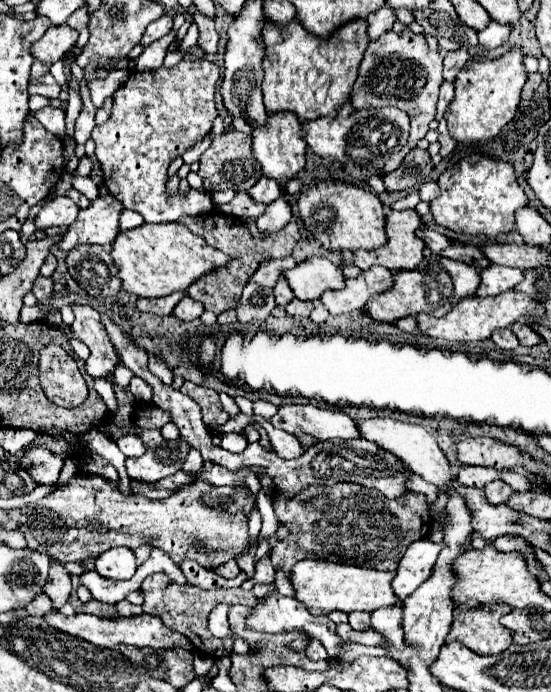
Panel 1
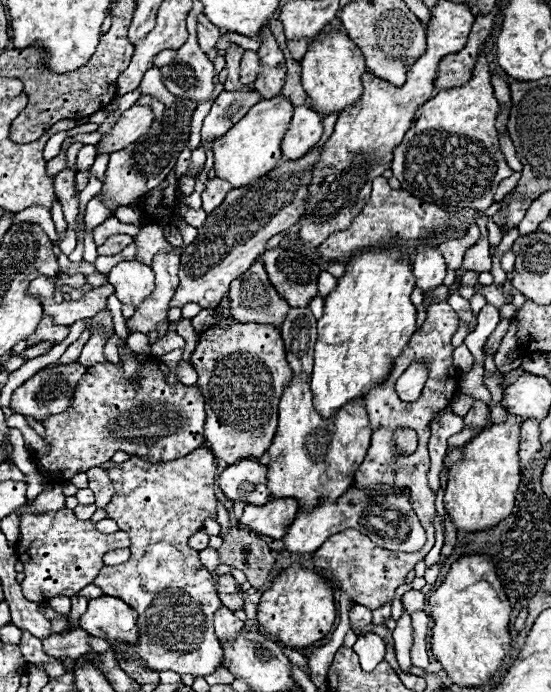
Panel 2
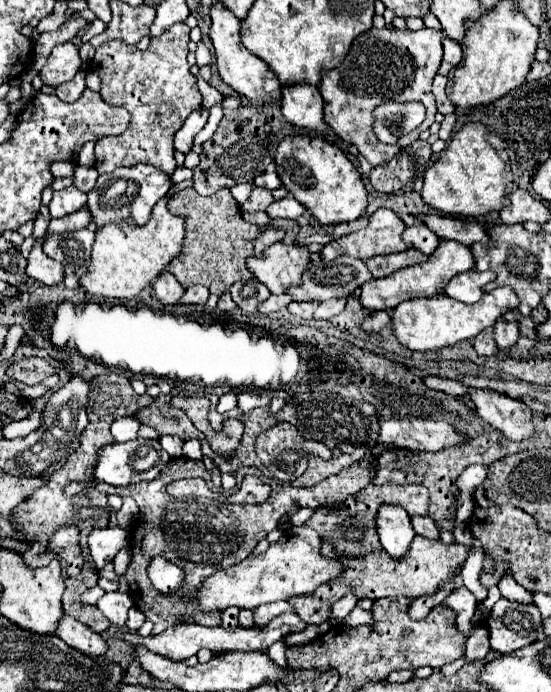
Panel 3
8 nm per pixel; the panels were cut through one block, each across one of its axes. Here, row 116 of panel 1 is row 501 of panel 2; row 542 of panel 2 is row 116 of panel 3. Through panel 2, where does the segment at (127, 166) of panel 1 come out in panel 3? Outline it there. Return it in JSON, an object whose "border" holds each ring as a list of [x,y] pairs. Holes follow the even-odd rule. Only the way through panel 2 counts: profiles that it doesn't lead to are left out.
{"border":[[[174,24],[162,36],[150,38],[150,46],[144,52],[122,40],[112,40],[112,44],[96,48],[90,70],[100,76],[102,98],[110,106],[124,106],[132,118],[124,134],[96,142],[96,170],[100,174],[140,162],[152,164],[168,176],[174,172],[174,134],[182,128],[184,120],[202,106],[202,96],[186,60],[188,34],[190,28],[186,24]]]}

